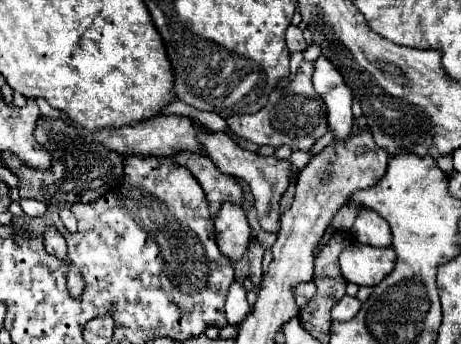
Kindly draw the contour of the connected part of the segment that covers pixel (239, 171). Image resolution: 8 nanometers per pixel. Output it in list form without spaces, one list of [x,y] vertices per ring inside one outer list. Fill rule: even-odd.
[[[199,129],[199,143],[203,145],[207,157],[227,175],[233,177],[241,177],[243,181],[247,181],[247,185],[253,191],[255,197],[255,209],[257,209],[257,217],[259,217],[259,225],[261,229],[269,231],[269,233],[279,233],[279,201],[289,185],[289,177],[291,177],[291,167],[289,161],[279,161],[275,157],[261,157],[257,153],[251,153],[247,149],[241,149],[227,133],[223,131],[205,131]]]

